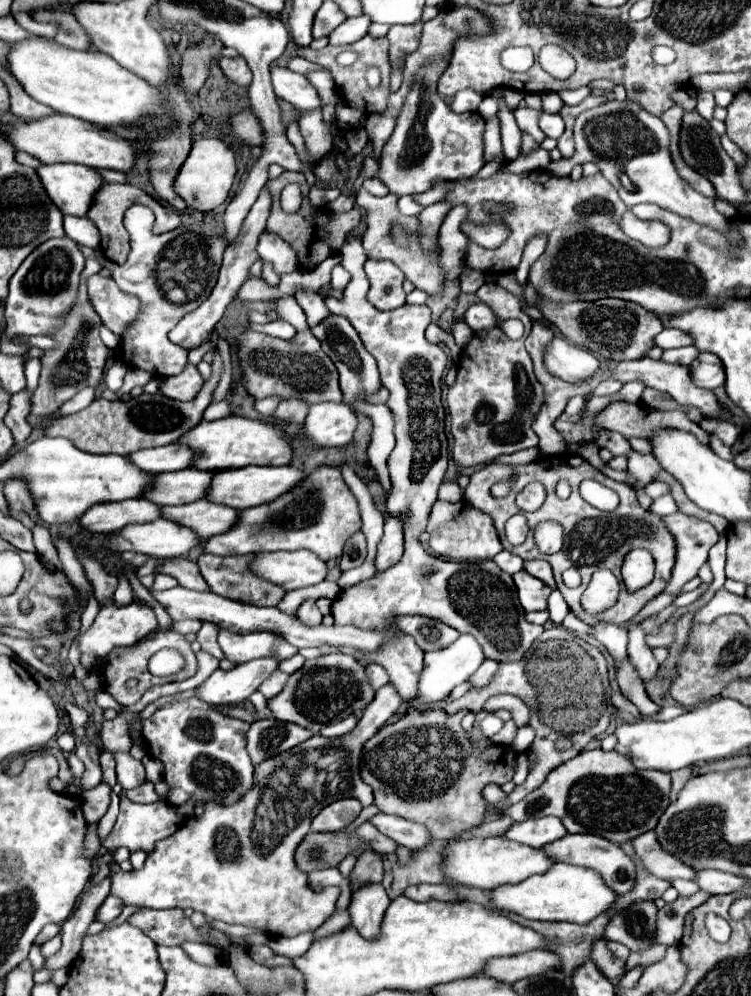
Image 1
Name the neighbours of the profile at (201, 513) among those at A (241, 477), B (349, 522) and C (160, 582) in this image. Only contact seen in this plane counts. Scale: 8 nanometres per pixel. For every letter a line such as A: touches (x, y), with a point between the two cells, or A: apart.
A: touches (223, 503)
B: touches (226, 531)
C: apart

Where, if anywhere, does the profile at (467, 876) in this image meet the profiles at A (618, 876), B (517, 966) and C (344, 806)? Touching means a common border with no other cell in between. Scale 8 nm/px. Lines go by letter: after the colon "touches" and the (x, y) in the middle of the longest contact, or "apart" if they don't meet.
A: touches (549, 855)
B: apart
C: apart

